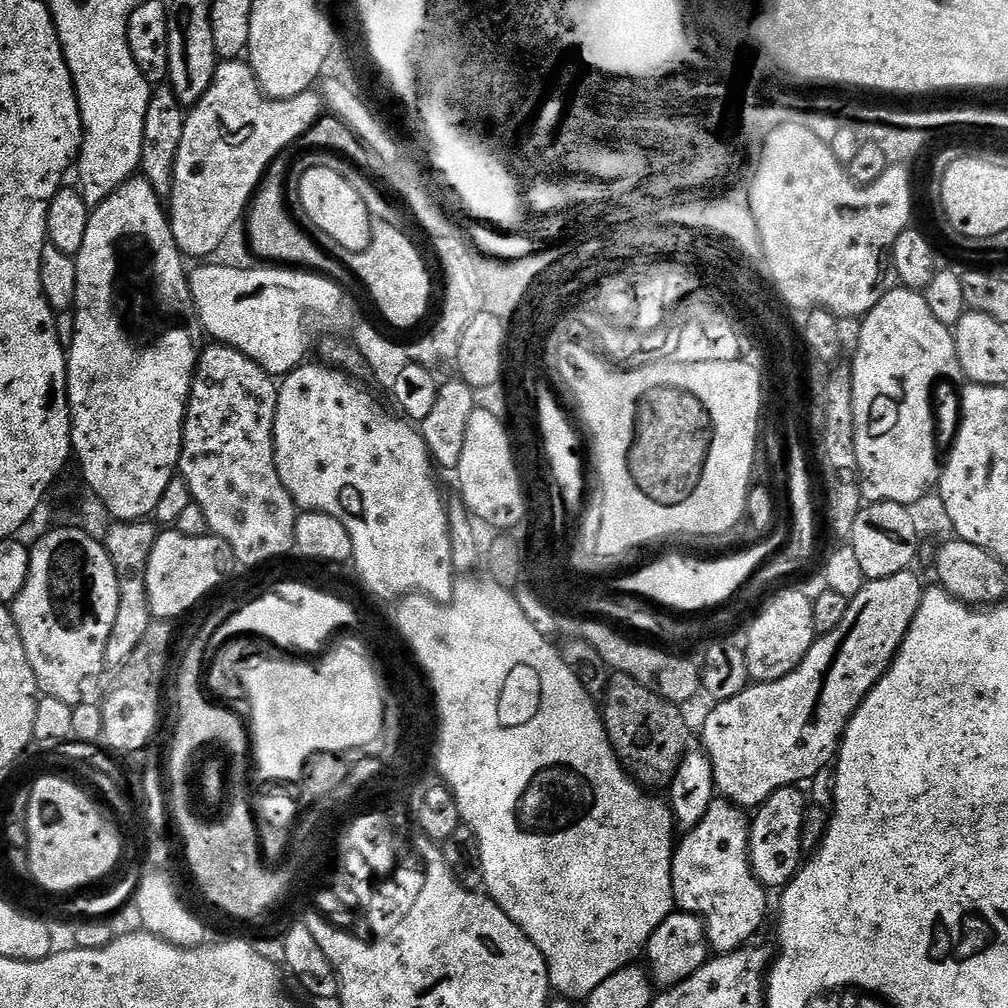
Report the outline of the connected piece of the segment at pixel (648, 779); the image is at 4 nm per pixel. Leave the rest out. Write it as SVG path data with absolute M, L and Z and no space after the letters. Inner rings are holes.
M613 675L608 681L608 688L602 701L602 715L604 728L608 731L608 741L616 752L624 771L640 785L644 790L656 790L652 788L667 789L674 778L678 766L689 751L688 728L684 725L684 716L679 707L669 704L661 696L655 696L651 690L634 682L629 676Z

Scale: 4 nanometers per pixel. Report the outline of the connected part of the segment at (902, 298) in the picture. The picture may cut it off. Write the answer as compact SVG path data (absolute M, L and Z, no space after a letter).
M899 286L863 317L856 357L852 360L853 444L859 468L859 487L868 504L913 506L938 480L938 458L932 452L932 426L929 424L928 387L937 377L964 376L955 349L953 329L942 326L928 305L927 295Z

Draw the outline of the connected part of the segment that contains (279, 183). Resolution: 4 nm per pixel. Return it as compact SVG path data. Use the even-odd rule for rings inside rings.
M283 159L273 160L272 165L264 173L264 179L260 181L256 195L253 196L251 204L246 213L246 233L248 247L254 257L264 262L271 262L276 266L292 265L300 270L307 270L317 274L326 273L329 280L344 282L349 279L350 272L347 267L340 264L330 263L329 257L324 255L324 249L318 243L315 244L302 229L296 228L292 220L280 220L284 212L284 179L288 176L288 168L283 164ZM280 244L288 247L288 256L284 252L276 252ZM328 264L332 264L328 268ZM328 268L328 269L327 269Z

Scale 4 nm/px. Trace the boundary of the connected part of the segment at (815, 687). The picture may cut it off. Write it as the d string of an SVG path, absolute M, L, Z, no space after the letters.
M909 570L894 574L885 580L867 581L861 592L850 601L846 610L846 618L842 618L842 622L833 632L823 633L813 643L811 650L806 654L806 658L800 663L799 668L794 669L788 676L783 676L781 680L775 680L770 684L753 683L745 688L744 691L739 692L734 698L721 700L715 706L712 706L716 708L710 709L708 717L704 720L704 744L702 744L702 751L707 754L710 760L710 766L714 770L716 791L723 799L741 810L755 810L766 802L766 798L770 798L770 794L774 794L783 788L803 785L803 780L814 779L827 764L829 767L835 761L840 751L840 742L844 738L844 732L852 720L852 715L859 710L861 702L868 697L872 687L888 672L888 667L896 659L896 653L900 651L902 642L918 614L918 606L920 605L920 599L924 597L925 589L923 587L920 588L920 580L914 573L915 571Z

